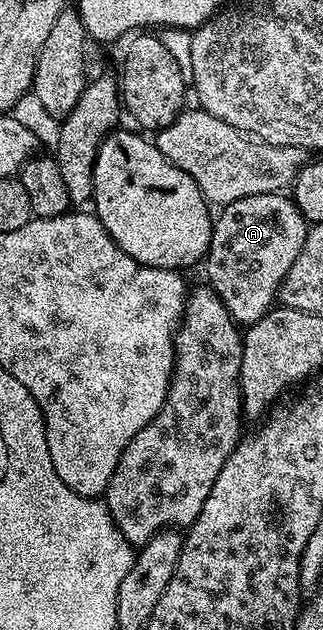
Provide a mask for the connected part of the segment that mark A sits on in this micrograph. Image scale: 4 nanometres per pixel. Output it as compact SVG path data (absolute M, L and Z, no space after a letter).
M259 193L251 197L239 197L239 201L231 201L224 204L220 208L221 216L218 214L213 221L213 232L211 233L211 245L209 246L209 253L203 260L203 268L209 274L207 279L208 286L213 288L213 292L217 294L223 301L223 305L227 309L227 313L233 318L234 323L238 325L248 325L259 321L259 317L263 317L274 306L275 300L273 298L277 295L277 290L282 290L285 278L289 275L291 265L295 265L295 261L299 257L299 253L303 249L307 238L307 220L301 215L301 211L297 208L297 204L293 202L292 198L285 193Z

